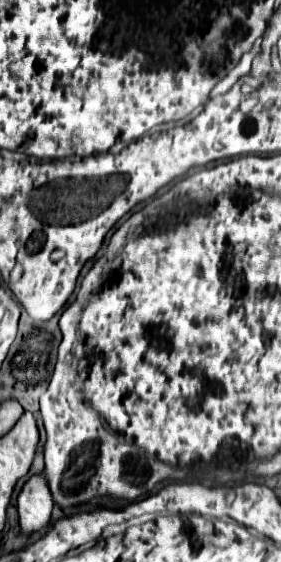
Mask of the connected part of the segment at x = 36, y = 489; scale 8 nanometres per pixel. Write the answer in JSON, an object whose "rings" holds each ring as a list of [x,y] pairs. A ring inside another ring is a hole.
{"rings":[[[37,473],[27,479],[17,497],[17,509],[23,533],[33,533],[47,527],[53,509],[53,497],[45,473]]]}

